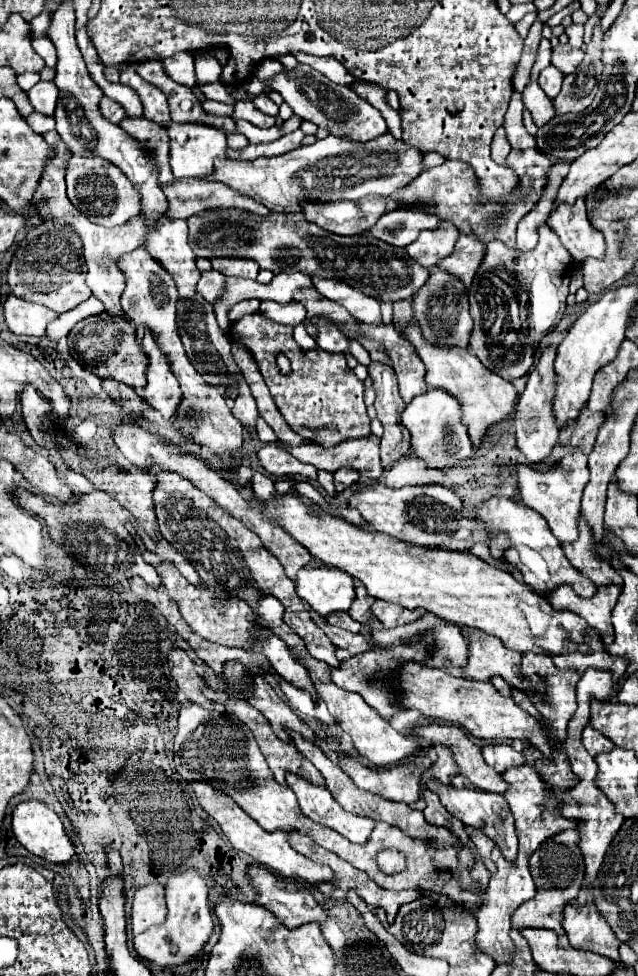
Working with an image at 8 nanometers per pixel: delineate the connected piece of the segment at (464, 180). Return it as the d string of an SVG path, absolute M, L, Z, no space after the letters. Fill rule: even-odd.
M525 149L525 151L511 151L507 155L505 165L511 167L519 179L517 191L511 191L509 197L501 199L501 203L481 203L481 197L477 195L477 177L473 175L473 169L467 163L461 161L445 161L439 167L423 171L417 179L413 179L407 187L399 189L395 193L397 199L413 205L417 199L421 199L425 205L423 209L435 211L439 219L451 221L457 225L457 229L465 235L477 235L481 241L493 241L499 239L507 247L515 245L515 229L517 223L527 215L535 205L537 199L541 199L541 191L545 187L545 179L549 177L549 167L553 167L553 159L549 159L545 153L539 153L537 149Z

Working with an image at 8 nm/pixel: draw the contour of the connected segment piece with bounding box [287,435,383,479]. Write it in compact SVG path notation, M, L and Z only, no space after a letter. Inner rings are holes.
M374 435L347 439L335 445L333 449L324 449L316 443L307 443L301 447L287 447L287 451L295 459L329 473L335 473L341 467L355 469L369 479L379 479L383 473L379 455L380 439ZM311 455L313 455L313 463L311 463Z

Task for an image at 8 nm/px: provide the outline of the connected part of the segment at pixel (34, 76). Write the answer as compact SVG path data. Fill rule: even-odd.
M21 73L21 75L17 75L17 81L19 81L23 91L29 91L35 83L39 83L39 79L41 79L39 73Z

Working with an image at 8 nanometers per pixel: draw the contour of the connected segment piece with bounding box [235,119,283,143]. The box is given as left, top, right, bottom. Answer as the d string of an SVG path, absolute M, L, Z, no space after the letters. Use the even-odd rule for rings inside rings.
M235 119L235 125L237 125L237 131L249 139L249 143L273 143L279 137L283 137L283 133L277 125L269 127L269 129L259 129L259 127L251 125L249 121L243 121L243 119Z

